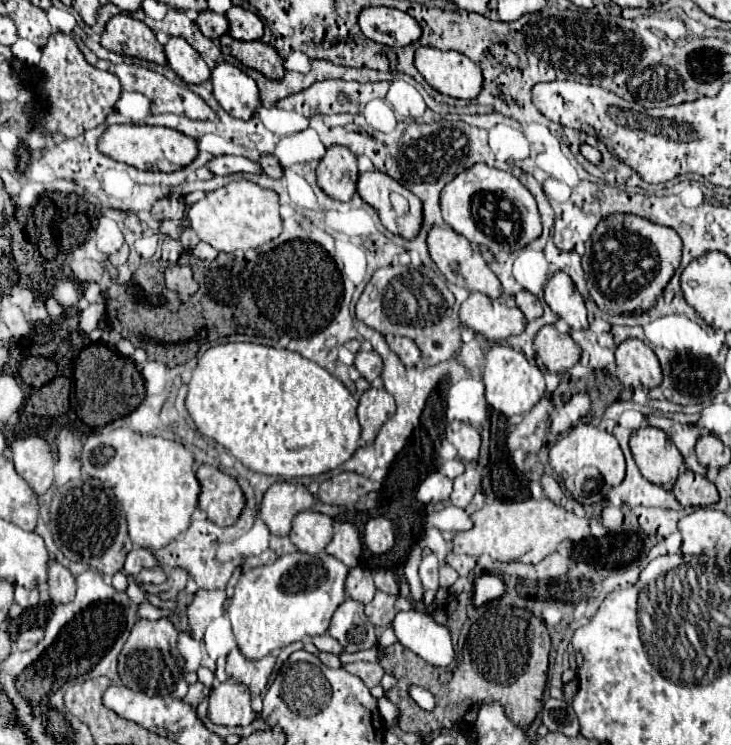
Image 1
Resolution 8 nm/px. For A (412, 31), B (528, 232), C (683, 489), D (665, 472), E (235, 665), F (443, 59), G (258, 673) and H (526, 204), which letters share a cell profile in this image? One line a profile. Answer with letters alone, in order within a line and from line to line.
A
B H
C
D
E G
F

